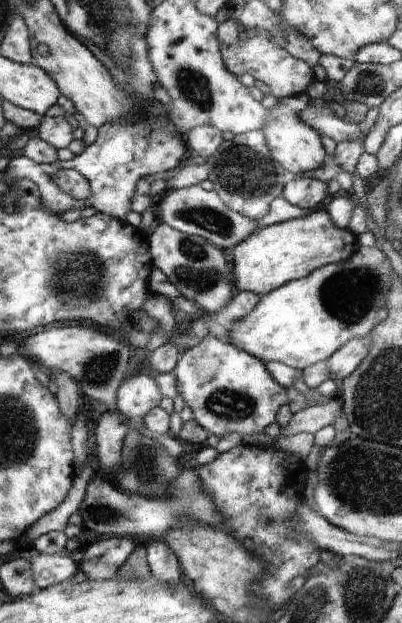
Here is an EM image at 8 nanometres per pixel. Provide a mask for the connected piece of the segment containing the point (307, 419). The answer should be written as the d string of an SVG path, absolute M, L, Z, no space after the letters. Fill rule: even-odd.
M334 397L329 403L309 405L292 414L287 426L281 428L281 434L285 436L293 436L299 432L315 434L322 427L332 424L338 416L342 416L340 401L338 397Z

